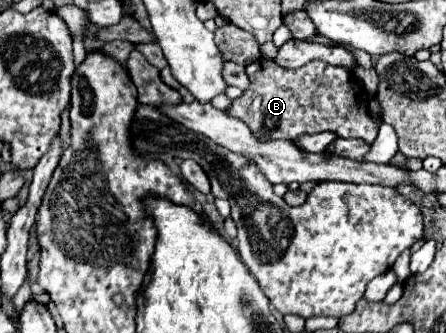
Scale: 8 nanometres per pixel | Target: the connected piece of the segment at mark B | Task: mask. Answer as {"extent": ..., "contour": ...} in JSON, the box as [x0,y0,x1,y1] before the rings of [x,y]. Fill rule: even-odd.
{"extent":[228,58,378,144],"contour":[[[260,58],[246,66],[246,74],[250,78],[250,88],[244,92],[242,98],[232,102],[228,110],[230,116],[244,120],[258,138],[278,138],[278,140],[294,140],[296,134],[318,134],[318,132],[334,132],[338,138],[360,138],[366,144],[372,144],[378,136],[378,122],[368,114],[368,94],[356,76],[338,66],[330,66],[320,60],[312,60],[298,70],[284,70],[274,60]]]}

